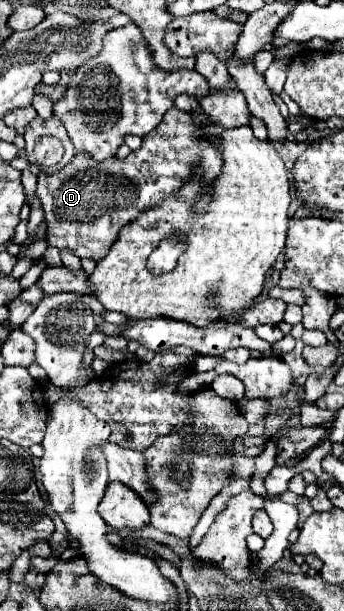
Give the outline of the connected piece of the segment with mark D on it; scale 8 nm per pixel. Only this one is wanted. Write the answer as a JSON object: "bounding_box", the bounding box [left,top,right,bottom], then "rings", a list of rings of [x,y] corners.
{"bounding_box":[37,90,249,262],"rings":[[[213,90],[205,96],[201,112],[207,116],[207,126],[197,126],[189,112],[171,106],[159,128],[143,138],[141,150],[131,152],[124,159],[111,157],[95,162],[87,154],[77,154],[57,174],[41,172],[37,196],[47,222],[47,246],[59,250],[69,248],[81,260],[91,258],[99,262],[111,250],[121,226],[133,222],[143,210],[159,206],[197,174],[201,176],[203,186],[213,184],[221,172],[223,154],[209,142],[209,138],[227,128],[247,126],[249,108],[239,90]]]}

